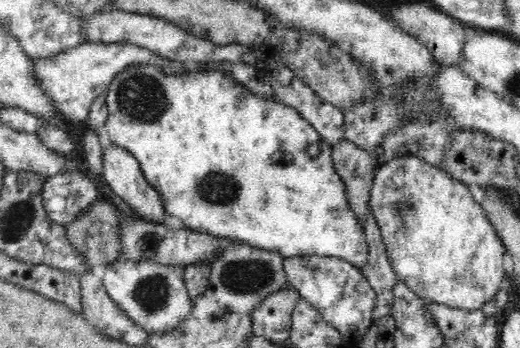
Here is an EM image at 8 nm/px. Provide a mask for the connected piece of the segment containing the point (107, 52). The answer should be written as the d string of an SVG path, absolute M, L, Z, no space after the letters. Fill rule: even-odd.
M88 42L74 46L53 57L34 58L31 61L31 76L33 82L48 98L55 111L60 112L64 119L73 122L85 122L91 114L91 106L95 98L107 93L108 86L127 66L138 62L159 62L166 71L172 71L175 63L163 59L137 45L96 45Z

